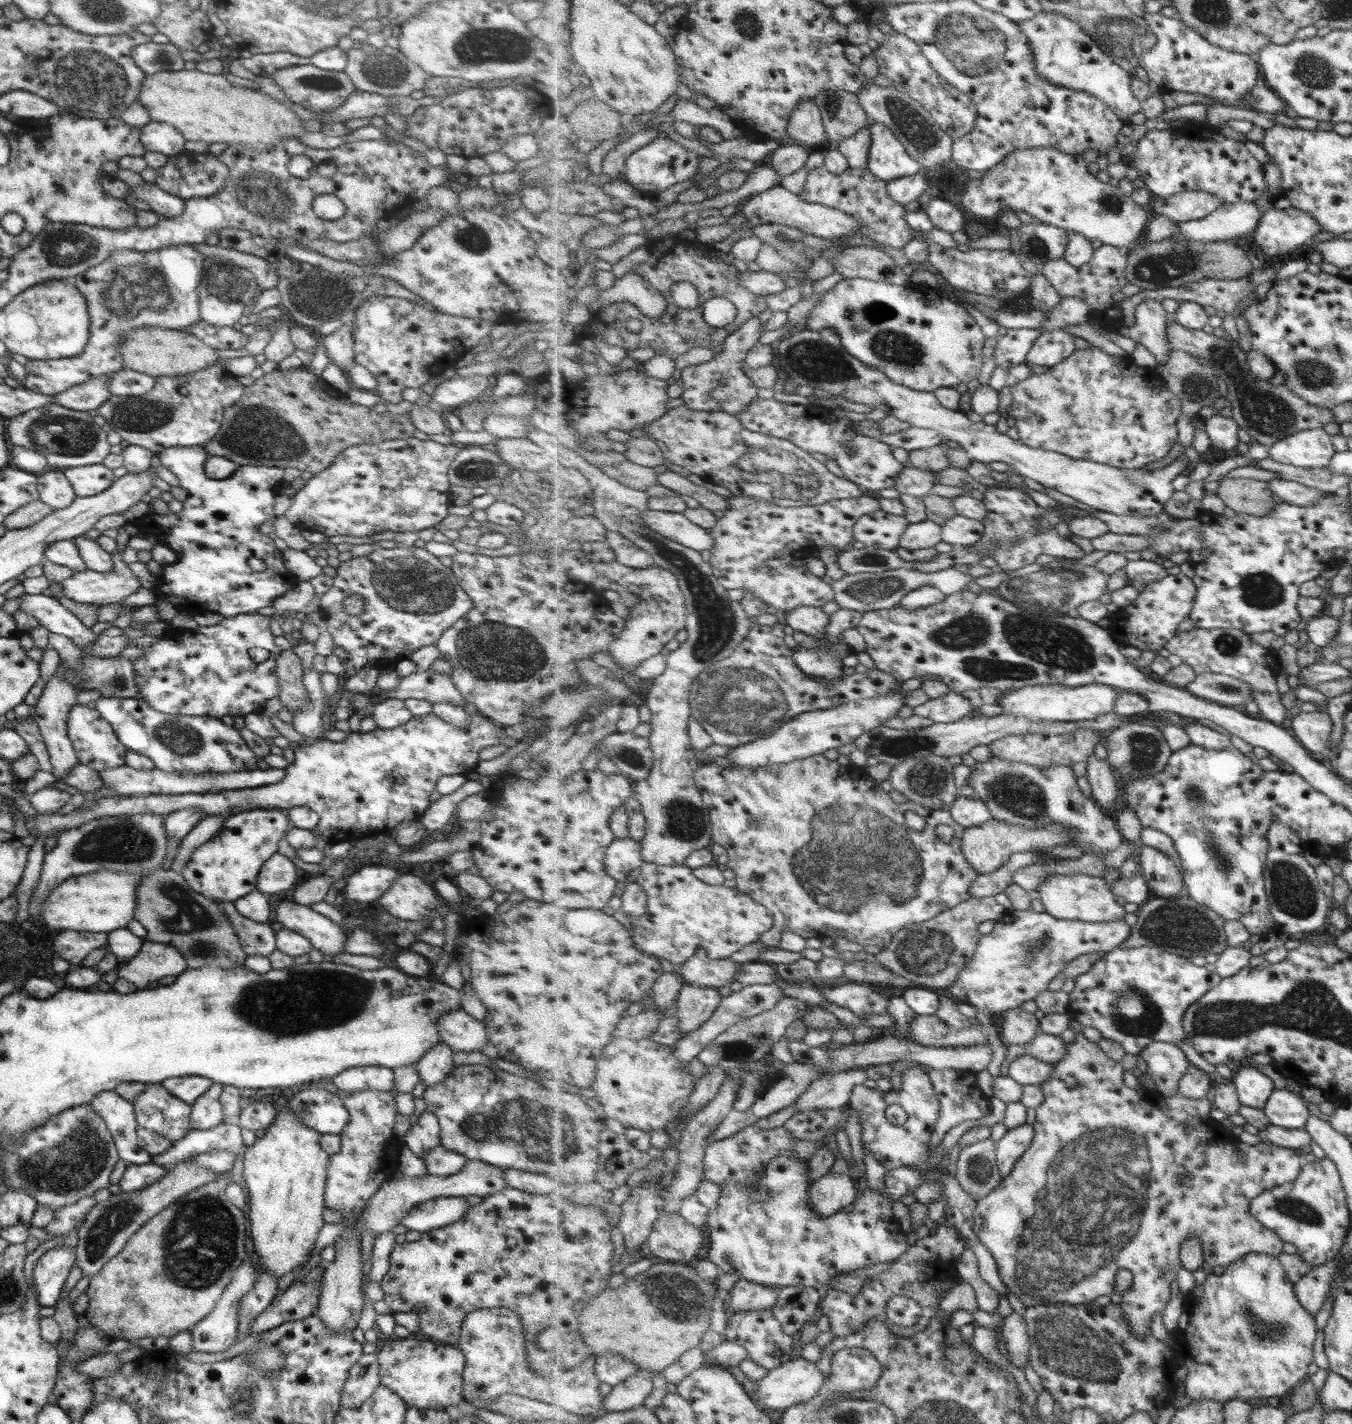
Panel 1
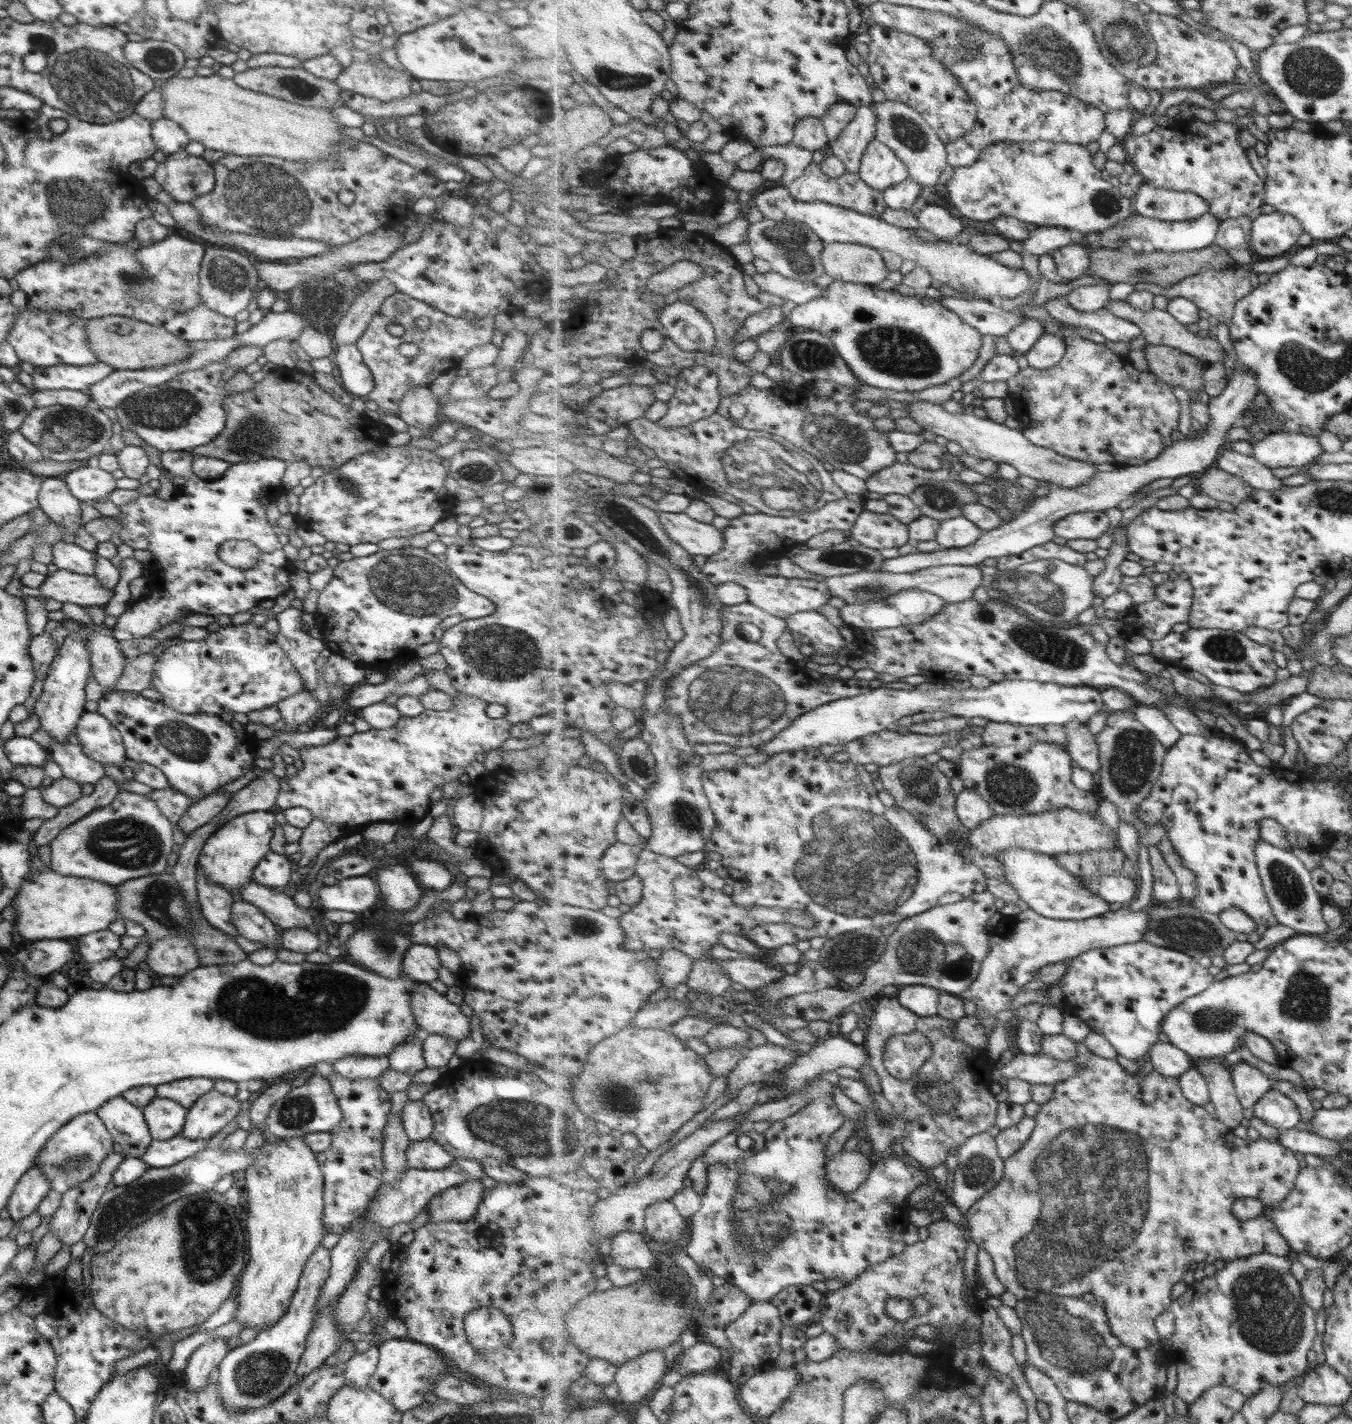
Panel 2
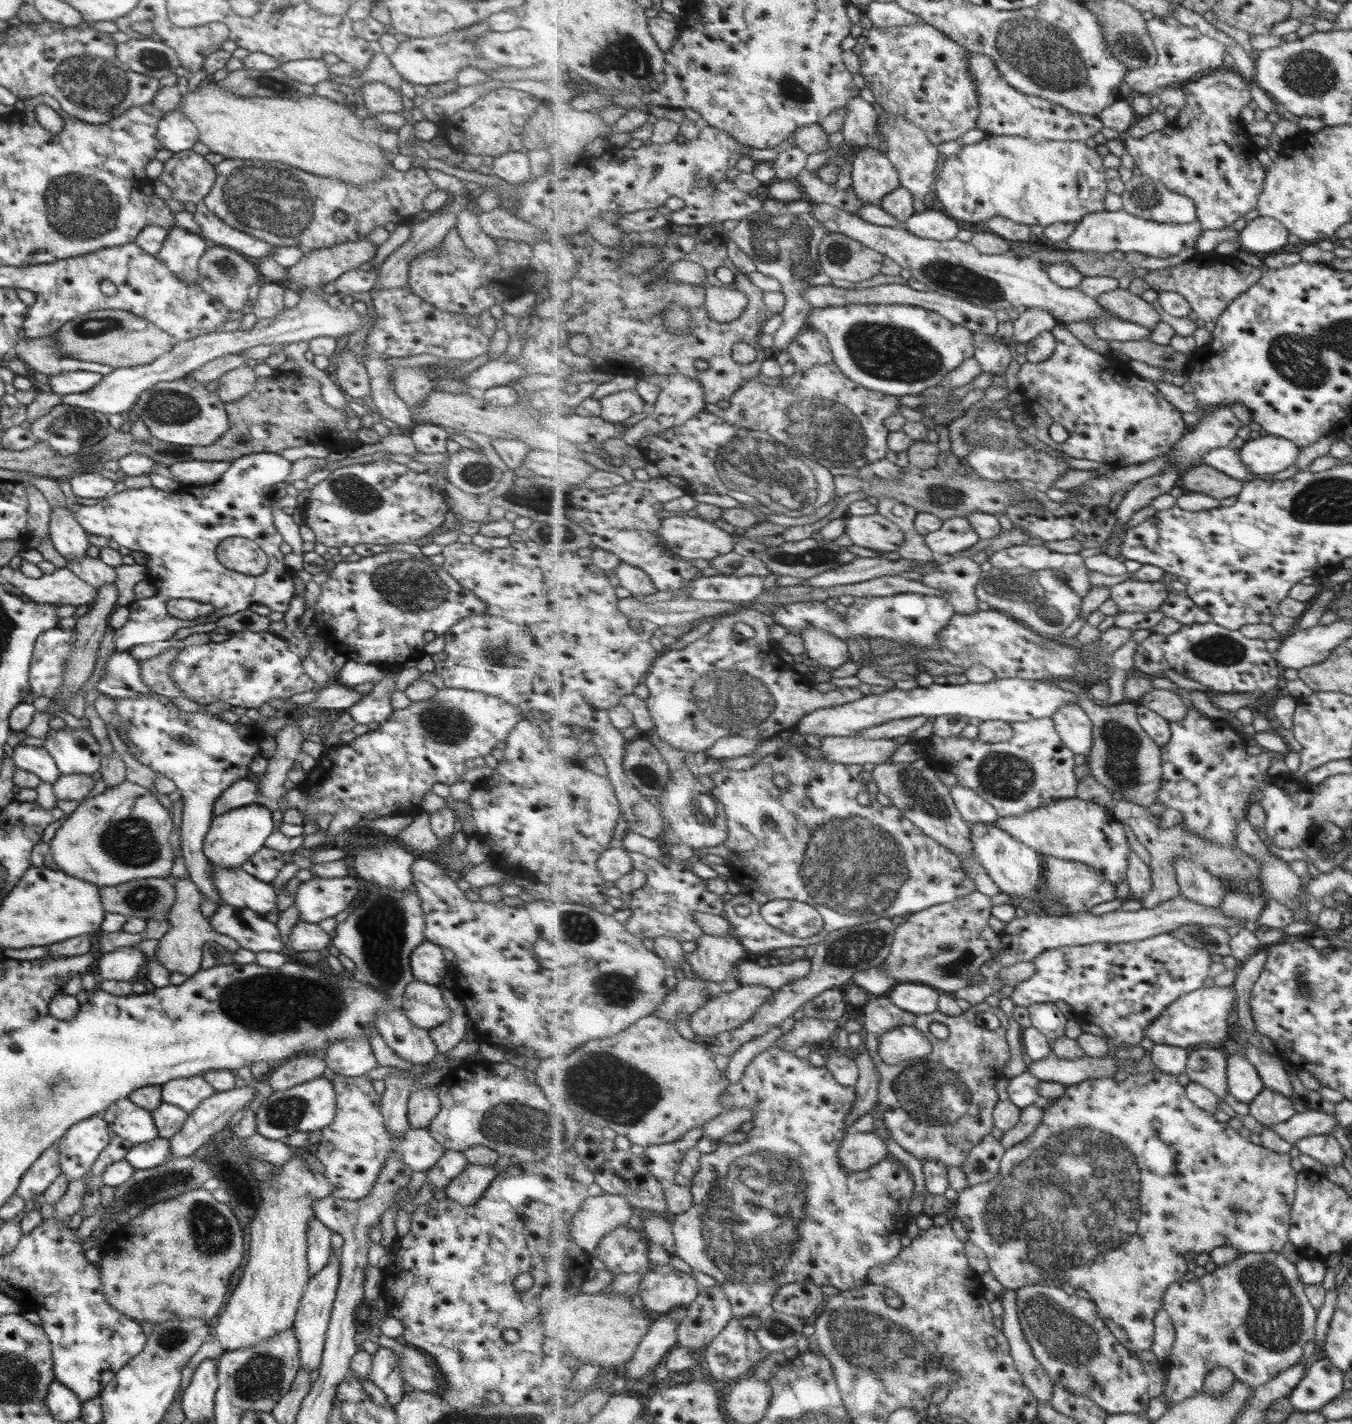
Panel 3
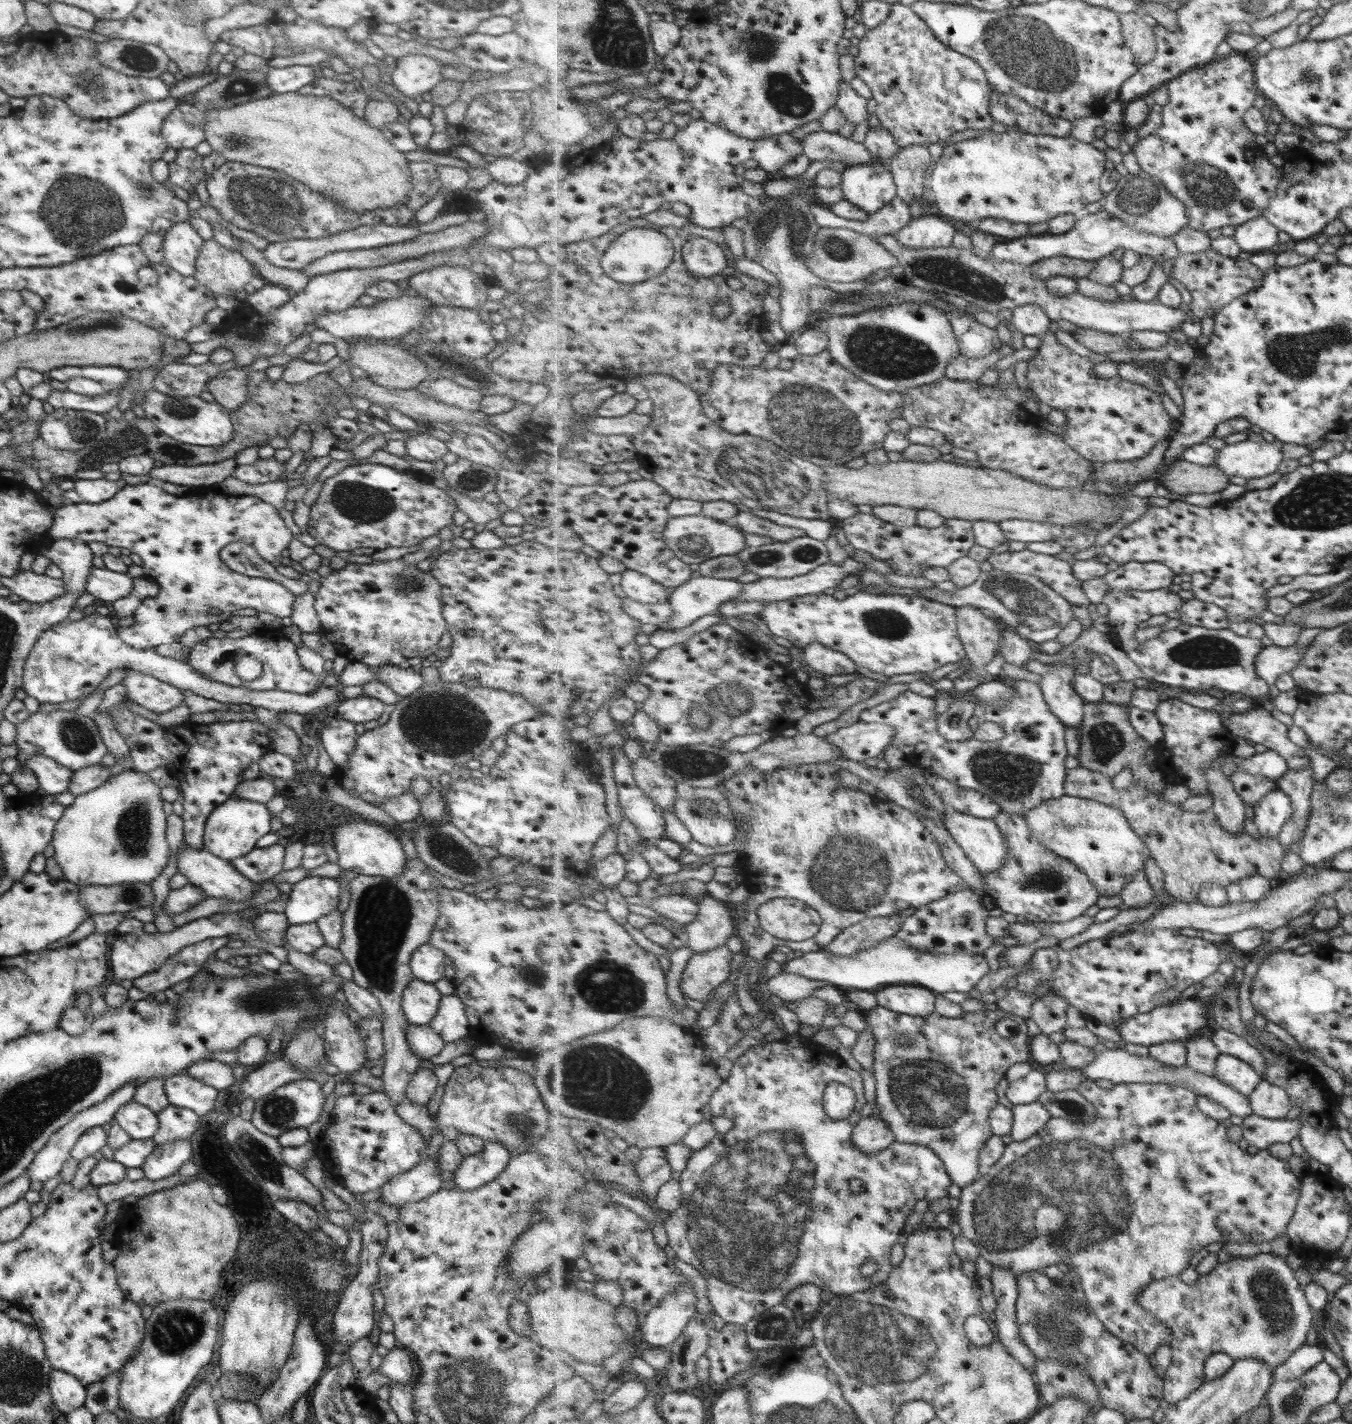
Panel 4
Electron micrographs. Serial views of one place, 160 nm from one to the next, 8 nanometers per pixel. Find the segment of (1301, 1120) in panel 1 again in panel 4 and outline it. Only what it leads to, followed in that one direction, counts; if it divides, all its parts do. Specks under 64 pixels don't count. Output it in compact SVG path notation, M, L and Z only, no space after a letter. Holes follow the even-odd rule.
M1262 1079L1248 1097L1254 1113L1259 1116L1269 1119L1285 1119L1285 1116L1291 1112L1290 1094L1287 1094L1282 1086L1277 1086L1267 1079Z

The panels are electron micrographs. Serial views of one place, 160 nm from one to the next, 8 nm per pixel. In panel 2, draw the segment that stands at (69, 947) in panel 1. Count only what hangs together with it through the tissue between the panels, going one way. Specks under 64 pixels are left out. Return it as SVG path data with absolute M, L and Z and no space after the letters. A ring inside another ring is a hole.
M108 928L72 939L74 950L85 962L97 963L111 958L119 948L120 937Z

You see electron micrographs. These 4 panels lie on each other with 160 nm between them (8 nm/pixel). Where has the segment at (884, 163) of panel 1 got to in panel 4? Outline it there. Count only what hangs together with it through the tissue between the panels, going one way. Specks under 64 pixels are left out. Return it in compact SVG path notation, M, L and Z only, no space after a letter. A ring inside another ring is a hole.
M883 163L847 166L840 185L845 199L869 214L881 210L898 196L894 174Z

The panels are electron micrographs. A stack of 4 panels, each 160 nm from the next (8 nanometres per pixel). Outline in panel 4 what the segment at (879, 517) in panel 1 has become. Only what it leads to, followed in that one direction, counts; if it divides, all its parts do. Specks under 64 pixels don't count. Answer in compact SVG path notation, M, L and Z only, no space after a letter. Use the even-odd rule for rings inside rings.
M858 512L856 516L843 520L843 531L849 542L857 549L870 553L885 561L903 576L924 576L927 567L951 566L959 558L966 557L975 546L974 522L962 518L950 518L939 527L899 527L899 524L875 516L873 513Z

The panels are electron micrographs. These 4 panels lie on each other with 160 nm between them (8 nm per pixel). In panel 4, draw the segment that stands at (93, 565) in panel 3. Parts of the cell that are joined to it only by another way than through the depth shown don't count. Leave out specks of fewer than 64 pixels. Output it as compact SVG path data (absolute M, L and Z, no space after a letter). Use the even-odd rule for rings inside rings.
M93 567L87 575L84 591L94 596L97 603L113 602L132 592L132 578L105 567Z

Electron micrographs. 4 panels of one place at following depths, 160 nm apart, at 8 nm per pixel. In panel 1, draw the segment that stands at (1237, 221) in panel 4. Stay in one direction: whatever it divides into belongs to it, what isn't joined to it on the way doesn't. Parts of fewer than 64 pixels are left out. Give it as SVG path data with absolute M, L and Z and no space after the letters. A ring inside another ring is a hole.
M1189 122L1184 128L1168 128L1163 130L1152 129L1148 130L1136 144L1135 151L1129 156L1129 165L1139 173L1139 178L1142 179L1146 188L1151 192L1151 195L1161 196L1163 198L1171 197L1174 194L1183 191L1189 191L1191 188L1193 190L1205 191L1214 194L1217 198L1221 199L1223 203L1236 203L1241 201L1255 201L1263 192L1265 192L1265 172L1263 171L1263 164L1251 155L1251 152L1247 150L1244 142L1234 140L1233 138L1223 136L1217 131L1217 127L1210 125L1191 125Z

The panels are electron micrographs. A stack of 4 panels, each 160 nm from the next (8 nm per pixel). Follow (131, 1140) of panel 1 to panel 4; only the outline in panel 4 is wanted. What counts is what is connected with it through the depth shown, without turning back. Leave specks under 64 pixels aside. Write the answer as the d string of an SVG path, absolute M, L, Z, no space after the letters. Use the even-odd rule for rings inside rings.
M133 1100L119 1106L112 1120L127 1133L130 1140L151 1139L158 1127L156 1113Z

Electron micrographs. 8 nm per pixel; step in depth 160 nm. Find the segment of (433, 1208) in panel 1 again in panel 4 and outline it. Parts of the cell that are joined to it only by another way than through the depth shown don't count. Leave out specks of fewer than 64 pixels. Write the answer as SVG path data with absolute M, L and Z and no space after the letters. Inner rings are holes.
M484 1141L481 1151L462 1157L452 1183L459 1190L475 1190L491 1182L507 1166L511 1152L498 1142Z

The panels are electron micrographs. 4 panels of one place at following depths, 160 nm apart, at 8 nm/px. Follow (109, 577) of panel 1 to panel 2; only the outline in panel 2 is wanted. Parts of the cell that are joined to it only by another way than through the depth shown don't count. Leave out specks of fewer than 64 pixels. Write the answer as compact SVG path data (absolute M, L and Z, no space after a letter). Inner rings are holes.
M57 569L45 577L38 588L45 600L57 602L71 602L77 606L102 607L110 600L115 599L114 594L107 590L93 575L82 575Z

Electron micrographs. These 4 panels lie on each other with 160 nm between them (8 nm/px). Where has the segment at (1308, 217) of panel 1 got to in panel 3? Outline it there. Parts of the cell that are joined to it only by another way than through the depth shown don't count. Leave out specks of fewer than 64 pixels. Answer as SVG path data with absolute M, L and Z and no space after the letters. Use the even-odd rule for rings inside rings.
M1257 216L1240 231L1242 249L1250 253L1282 252L1291 231L1276 218Z

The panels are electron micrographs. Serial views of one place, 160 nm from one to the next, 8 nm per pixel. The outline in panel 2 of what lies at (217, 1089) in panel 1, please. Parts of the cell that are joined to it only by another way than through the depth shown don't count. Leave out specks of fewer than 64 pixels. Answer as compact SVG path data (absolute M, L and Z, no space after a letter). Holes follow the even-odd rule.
M216 1090L202 1094L186 1111L186 1122L179 1136L189 1139L209 1139L238 1114L239 1102Z

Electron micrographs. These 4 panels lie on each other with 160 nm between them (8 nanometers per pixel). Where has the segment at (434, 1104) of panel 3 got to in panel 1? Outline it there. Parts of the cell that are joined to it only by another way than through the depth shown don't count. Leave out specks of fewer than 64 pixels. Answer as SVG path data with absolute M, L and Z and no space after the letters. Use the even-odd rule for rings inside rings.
M424 1110L417 1117L415 1124L407 1129L402 1144L415 1156L424 1158L424 1155L435 1146L440 1145L440 1126L434 1114Z

